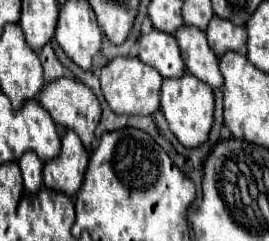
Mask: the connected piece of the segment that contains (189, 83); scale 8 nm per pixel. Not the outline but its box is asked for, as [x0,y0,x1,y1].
[161,73,213,149]

